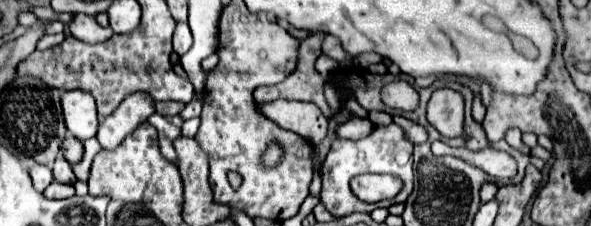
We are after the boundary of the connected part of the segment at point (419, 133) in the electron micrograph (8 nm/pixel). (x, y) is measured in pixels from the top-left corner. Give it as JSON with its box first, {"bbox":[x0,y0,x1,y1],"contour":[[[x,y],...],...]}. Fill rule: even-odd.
{"bbox":[394,115,428,145],"contour":[[[396,115],[394,123],[398,123],[406,131],[408,139],[412,139],[412,143],[416,143],[416,145],[424,143],[428,139],[428,131],[420,123],[416,123],[416,121],[410,121],[410,119],[402,117],[402,115]]]}

